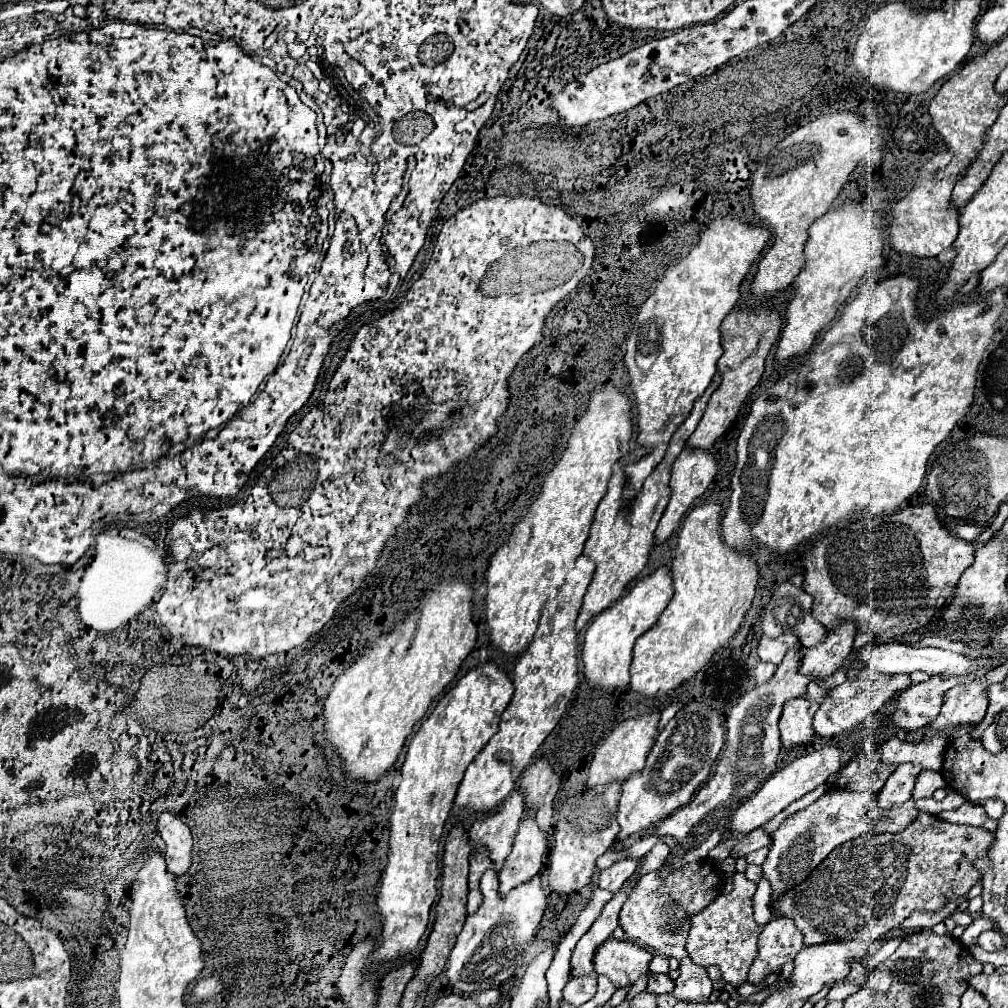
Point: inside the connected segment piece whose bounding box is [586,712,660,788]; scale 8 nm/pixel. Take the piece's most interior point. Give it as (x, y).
(627, 747)

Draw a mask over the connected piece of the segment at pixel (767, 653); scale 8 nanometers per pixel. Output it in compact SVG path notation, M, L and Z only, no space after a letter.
M784 632L778 638L762 636L760 642L758 642L758 656L764 662L770 662L772 660L774 664L780 664L780 660L784 658L784 652L790 646L798 646L798 640L796 640L796 636L792 632Z

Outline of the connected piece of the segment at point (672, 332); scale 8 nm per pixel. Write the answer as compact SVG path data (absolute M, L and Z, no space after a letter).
M728 214L712 220L690 254L664 274L652 296L640 306L624 362L638 406L638 444L650 450L650 454L624 468L628 476L626 498L632 498L648 474L662 462L672 434L688 418L694 400L712 382L716 362L724 354L720 322L736 306L740 284L770 236L768 228L748 224L738 216Z

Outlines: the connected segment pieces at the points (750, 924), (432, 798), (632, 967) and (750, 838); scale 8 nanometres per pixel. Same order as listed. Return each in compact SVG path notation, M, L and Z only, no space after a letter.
M734 874L732 878L734 890L730 894L718 894L712 904L692 916L690 932L686 938L686 952L690 960L702 968L718 966L724 982L738 988L748 980L748 970L758 956L758 936L762 932L762 926L756 924L752 910L756 884L746 880L744 874Z
M496 662L480 664L472 670L468 670L436 704L432 714L422 722L420 730L412 736L406 752L406 762L402 766L402 784L396 790L396 806L392 812L392 830L390 830L390 852L388 852L388 864L384 870L380 894L378 894L378 908L384 916L384 928L378 948L372 954L372 966L378 962L394 960L402 954L408 954L418 946L420 936L424 934L428 920L430 920L430 906L434 904L438 892L436 892L436 880L440 874L440 836L446 824L446 818L450 814L450 808L454 804L454 796L458 790L458 784L462 782L462 776L468 768L468 764L474 760L474 756L484 748L484 744L490 740L492 734L498 732L498 722L506 706L510 704L514 696L514 684L504 668L500 668Z
M608 938L594 954L594 968L596 974L608 976L614 984L626 986L634 984L642 974L648 972L648 964L652 954L636 944Z
M756 828L756 830L752 830L752 834L748 834L748 836L744 836L734 848L732 848L732 852L730 852L730 856L734 858L734 860L738 860L738 858L744 858L744 856L748 856L750 852L754 852L754 850L758 850L758 848L762 848L762 846L770 846L770 834L766 834L762 828Z

